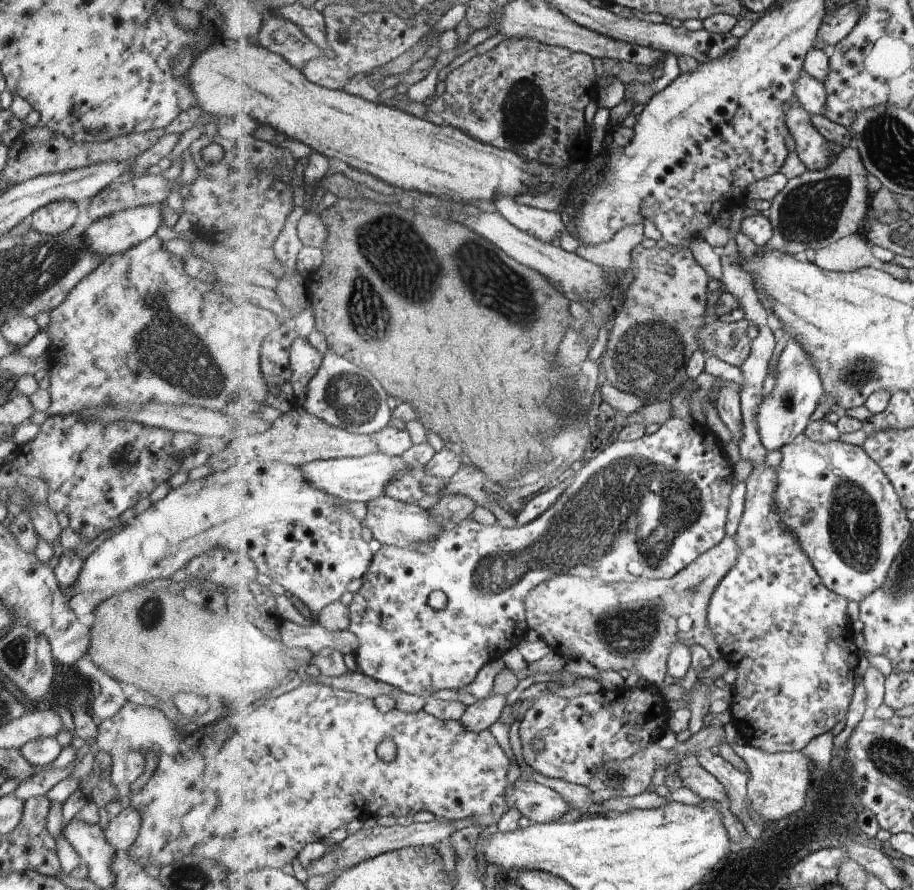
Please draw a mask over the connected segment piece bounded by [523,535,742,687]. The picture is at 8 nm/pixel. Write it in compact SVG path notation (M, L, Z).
M727 535L717 546L701 555L678 575L667 579L638 579L633 583L609 583L601 577L583 578L576 574L560 574L538 584L525 596L527 628L535 631L552 650L565 660L584 659L599 671L636 670L645 681L663 687L668 674L668 658L675 643L704 646L712 657L723 659L722 650L708 626L708 606L713 592L736 566L741 554L735 536Z

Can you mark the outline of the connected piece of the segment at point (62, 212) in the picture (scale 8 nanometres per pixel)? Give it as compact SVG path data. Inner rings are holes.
M54 201L31 214L30 229L43 235L62 234L73 226L77 214L74 202Z

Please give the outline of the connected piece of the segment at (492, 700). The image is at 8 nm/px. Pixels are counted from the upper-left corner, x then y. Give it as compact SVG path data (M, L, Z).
M495 695L487 699L479 699L466 708L461 722L471 732L483 732L491 728L499 718L503 708L507 706L506 695Z

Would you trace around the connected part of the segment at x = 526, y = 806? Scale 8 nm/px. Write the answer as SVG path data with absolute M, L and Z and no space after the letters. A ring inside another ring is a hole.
M519 777L513 784L509 783L506 788L506 799L511 809L515 807L522 816L527 817L533 823L551 823L565 816L571 809L564 796L533 779L523 780Z

